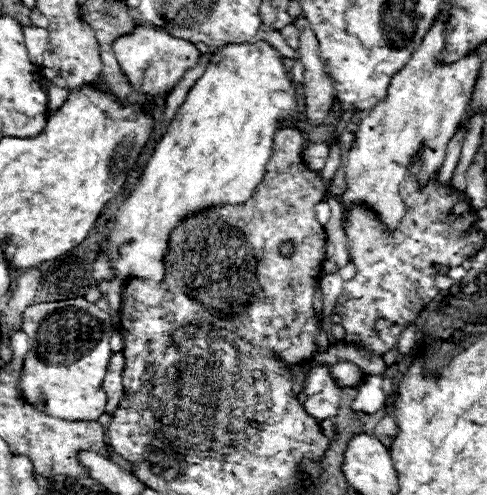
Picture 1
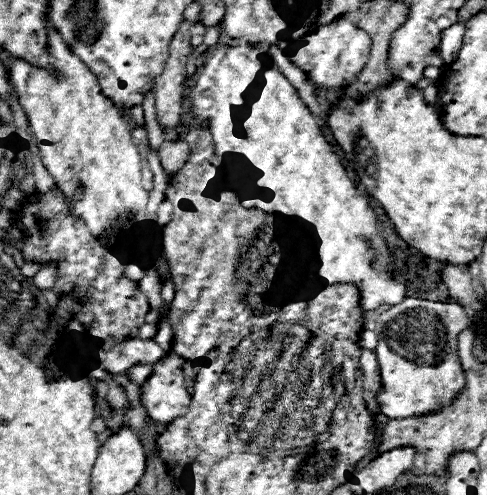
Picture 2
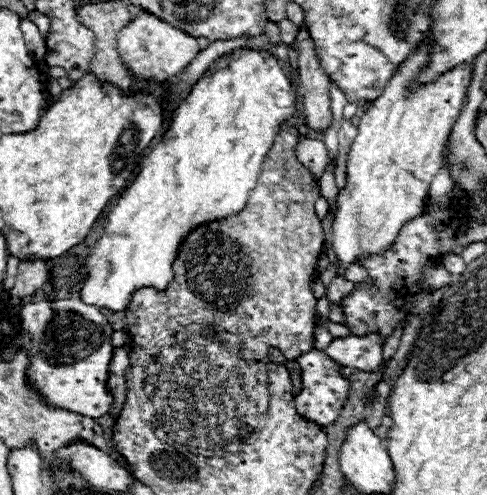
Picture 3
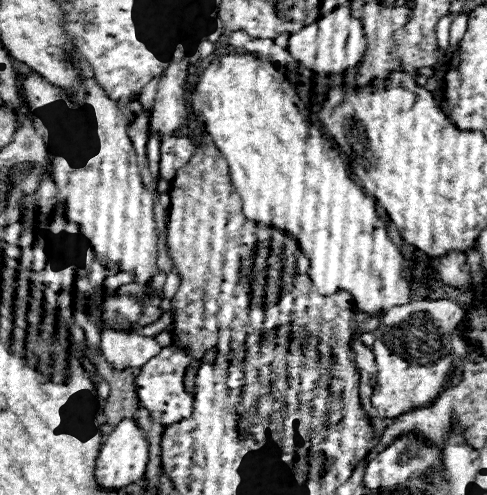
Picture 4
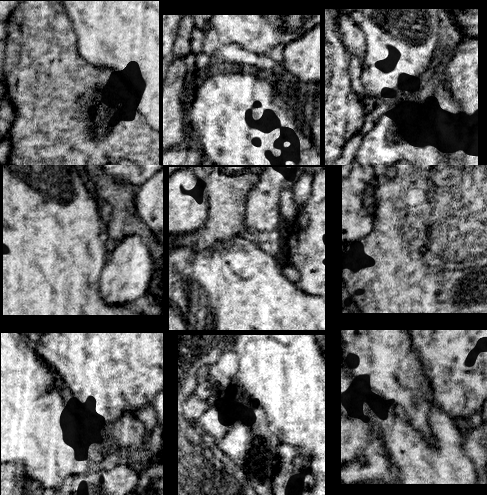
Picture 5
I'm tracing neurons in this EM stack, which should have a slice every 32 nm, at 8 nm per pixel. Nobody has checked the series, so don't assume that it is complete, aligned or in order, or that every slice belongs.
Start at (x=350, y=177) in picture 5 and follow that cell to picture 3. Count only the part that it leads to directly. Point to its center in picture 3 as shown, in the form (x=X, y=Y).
(x=323, y=391)

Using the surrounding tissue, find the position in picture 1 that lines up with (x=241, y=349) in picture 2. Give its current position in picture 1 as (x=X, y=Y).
(x=245, y=349)

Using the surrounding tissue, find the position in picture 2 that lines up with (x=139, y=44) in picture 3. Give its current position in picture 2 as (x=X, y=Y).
(x=347, y=44)

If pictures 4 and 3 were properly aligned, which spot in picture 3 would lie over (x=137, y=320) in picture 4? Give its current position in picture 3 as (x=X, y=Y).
(x=349, y=320)

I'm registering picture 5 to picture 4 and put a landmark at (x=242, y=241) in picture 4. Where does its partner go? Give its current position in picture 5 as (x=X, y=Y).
(x=76, y=76)

